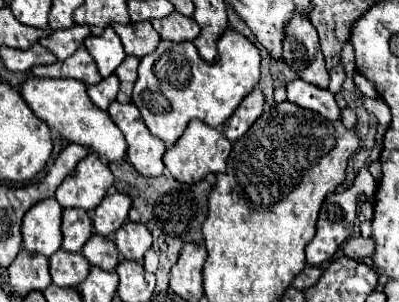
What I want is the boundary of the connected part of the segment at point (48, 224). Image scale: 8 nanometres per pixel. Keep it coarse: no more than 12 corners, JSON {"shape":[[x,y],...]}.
{"shape":[[54,197],[22,219],[22,245],[50,257],[62,245]]}

